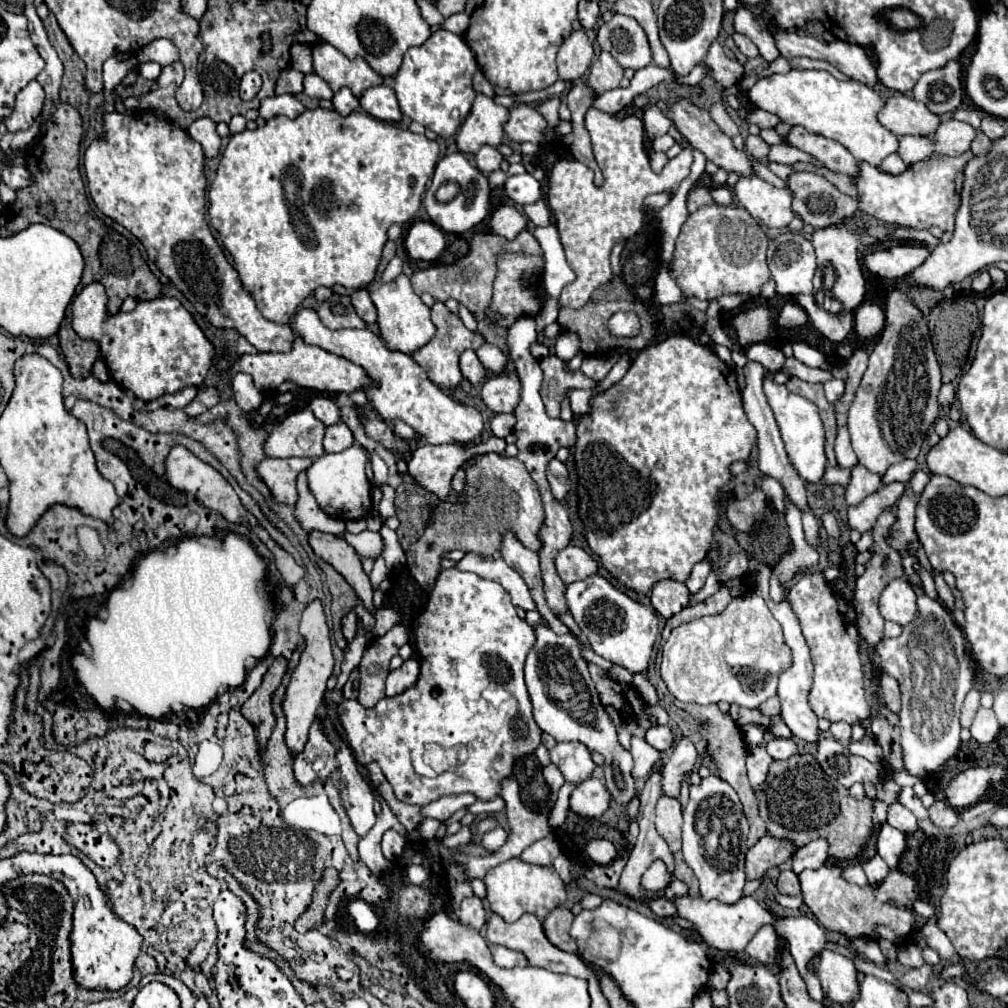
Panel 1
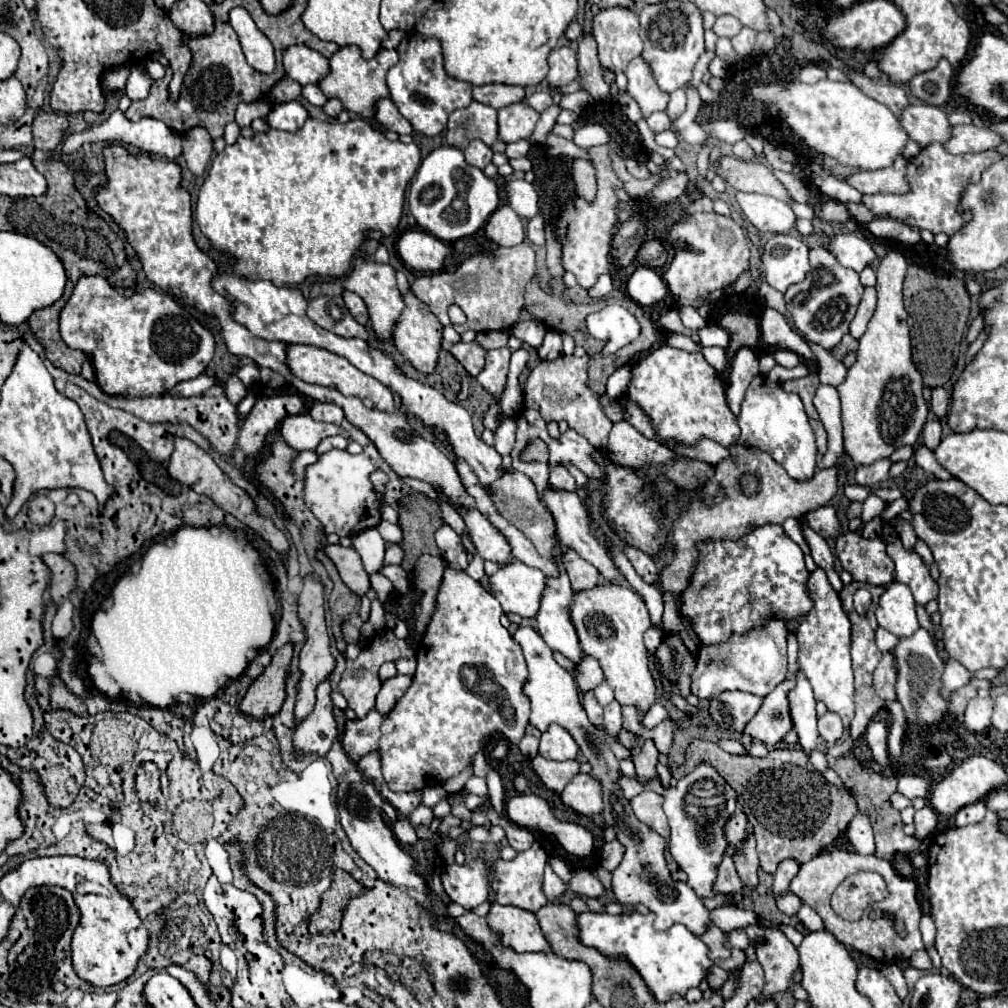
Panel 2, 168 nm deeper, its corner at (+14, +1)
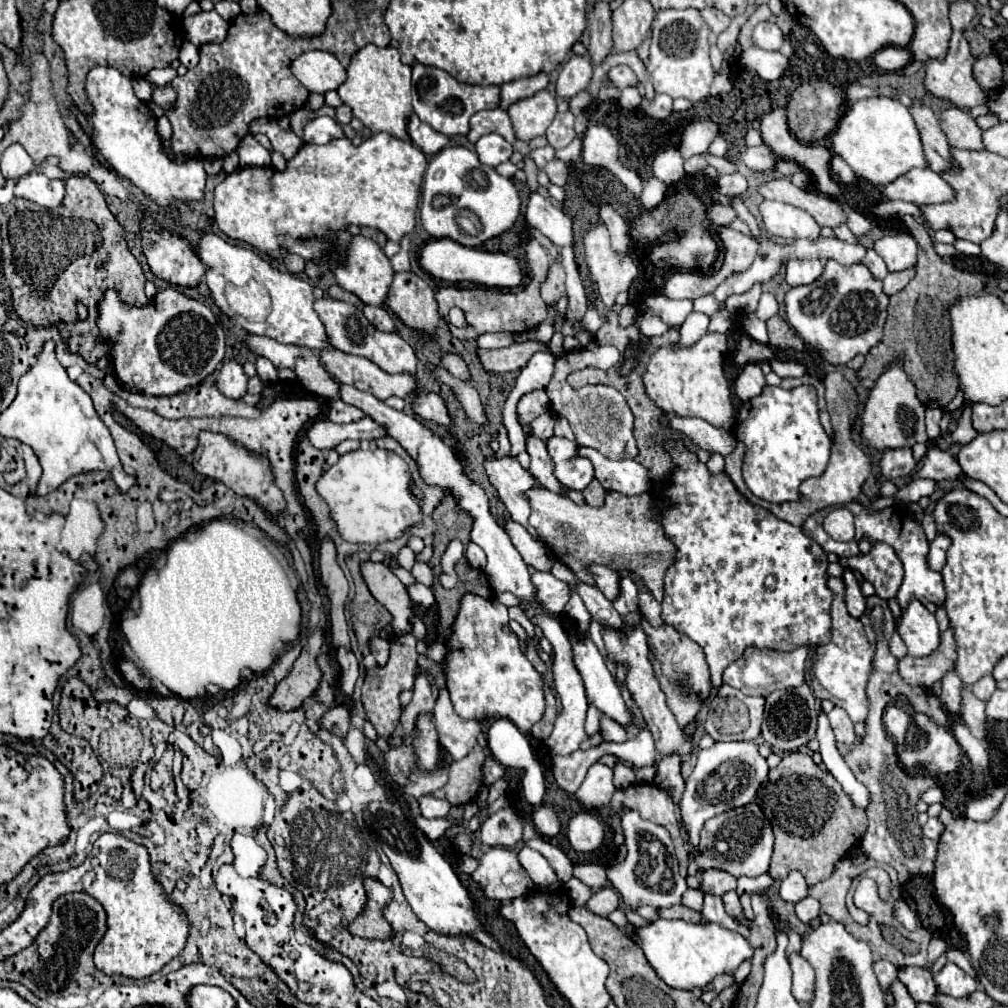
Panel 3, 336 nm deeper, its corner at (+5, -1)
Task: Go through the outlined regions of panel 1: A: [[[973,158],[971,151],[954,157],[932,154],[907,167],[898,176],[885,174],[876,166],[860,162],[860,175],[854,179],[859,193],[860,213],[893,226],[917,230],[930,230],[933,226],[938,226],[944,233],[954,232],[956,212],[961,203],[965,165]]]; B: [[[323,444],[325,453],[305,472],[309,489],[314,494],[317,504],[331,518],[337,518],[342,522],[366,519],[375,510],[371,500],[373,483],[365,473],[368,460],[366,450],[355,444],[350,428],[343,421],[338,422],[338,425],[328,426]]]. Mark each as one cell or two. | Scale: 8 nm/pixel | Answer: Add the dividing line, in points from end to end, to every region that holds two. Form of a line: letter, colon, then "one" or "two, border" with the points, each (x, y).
A: one
B: two, border (354, 444), (341, 451), (325, 452)

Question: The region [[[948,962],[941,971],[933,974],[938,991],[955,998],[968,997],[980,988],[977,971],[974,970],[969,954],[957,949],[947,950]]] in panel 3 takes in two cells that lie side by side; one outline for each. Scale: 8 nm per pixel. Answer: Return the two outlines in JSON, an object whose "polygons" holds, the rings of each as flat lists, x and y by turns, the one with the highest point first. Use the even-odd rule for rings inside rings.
{"polygons":[[[949,949,947,950,947,959,952,963,956,963,956,965,961,967,970,977,977,978,977,971,974,970,968,953,964,954,963,951]],[[948,961,941,971,933,974,938,991,955,998,968,997,980,988,977,978,967,975,956,963]]]}

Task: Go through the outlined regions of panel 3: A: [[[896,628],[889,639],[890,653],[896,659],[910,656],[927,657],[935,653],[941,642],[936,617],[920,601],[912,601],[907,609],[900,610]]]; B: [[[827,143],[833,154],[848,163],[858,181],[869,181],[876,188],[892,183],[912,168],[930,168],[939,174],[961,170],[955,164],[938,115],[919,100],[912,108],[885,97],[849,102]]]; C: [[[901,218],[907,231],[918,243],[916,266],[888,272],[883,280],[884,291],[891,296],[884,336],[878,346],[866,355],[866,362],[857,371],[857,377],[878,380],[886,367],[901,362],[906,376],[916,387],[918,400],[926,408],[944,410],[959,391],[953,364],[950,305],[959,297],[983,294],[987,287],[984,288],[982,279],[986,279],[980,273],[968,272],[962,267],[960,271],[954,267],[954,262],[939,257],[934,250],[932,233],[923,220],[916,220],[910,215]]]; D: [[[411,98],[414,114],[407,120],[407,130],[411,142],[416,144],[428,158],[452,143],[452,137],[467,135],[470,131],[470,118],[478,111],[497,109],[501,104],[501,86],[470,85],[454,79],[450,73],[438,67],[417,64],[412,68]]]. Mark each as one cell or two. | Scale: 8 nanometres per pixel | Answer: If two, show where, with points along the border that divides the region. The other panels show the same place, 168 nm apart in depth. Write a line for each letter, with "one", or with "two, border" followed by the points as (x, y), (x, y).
A: two, border (896, 627), (907, 649), (907, 655)
B: two, border (909, 108), (909, 113), (919, 132), (928, 167)
C: two, border (915, 266), (914, 275), (900, 290), (891, 296)
D: two, border (414, 114), (434, 129), (451, 137)

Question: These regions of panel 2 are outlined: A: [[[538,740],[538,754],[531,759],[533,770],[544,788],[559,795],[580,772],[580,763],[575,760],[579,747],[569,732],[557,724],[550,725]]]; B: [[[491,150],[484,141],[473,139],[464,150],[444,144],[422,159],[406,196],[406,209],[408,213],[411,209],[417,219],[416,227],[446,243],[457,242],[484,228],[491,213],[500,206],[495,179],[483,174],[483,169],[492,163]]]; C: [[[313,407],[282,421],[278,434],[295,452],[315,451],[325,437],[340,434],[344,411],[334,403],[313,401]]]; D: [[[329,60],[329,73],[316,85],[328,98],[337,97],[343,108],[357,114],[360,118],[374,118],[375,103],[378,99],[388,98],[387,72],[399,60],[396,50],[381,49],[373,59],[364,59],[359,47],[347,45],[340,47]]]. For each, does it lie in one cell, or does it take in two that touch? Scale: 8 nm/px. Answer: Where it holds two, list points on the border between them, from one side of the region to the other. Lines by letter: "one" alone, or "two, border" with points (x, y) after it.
A: two, border (537, 754), (550, 760), (574, 760)
B: two, border (463, 150), (464, 159), (469, 164), (475, 165), (482, 170)
C: two, border (306, 409), (316, 420), (339, 424)
D: one

